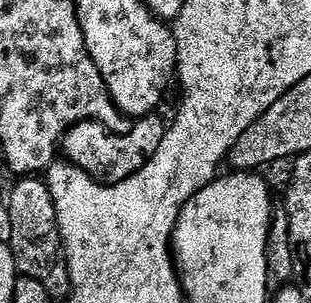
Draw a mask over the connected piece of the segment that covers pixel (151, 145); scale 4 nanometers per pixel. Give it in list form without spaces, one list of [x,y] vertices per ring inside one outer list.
[[[151,114],[138,119],[125,132],[115,132],[101,120],[85,120],[67,130],[60,145],[61,155],[67,156],[73,167],[84,170],[100,184],[119,184],[136,174],[160,150],[168,127],[161,115]]]

